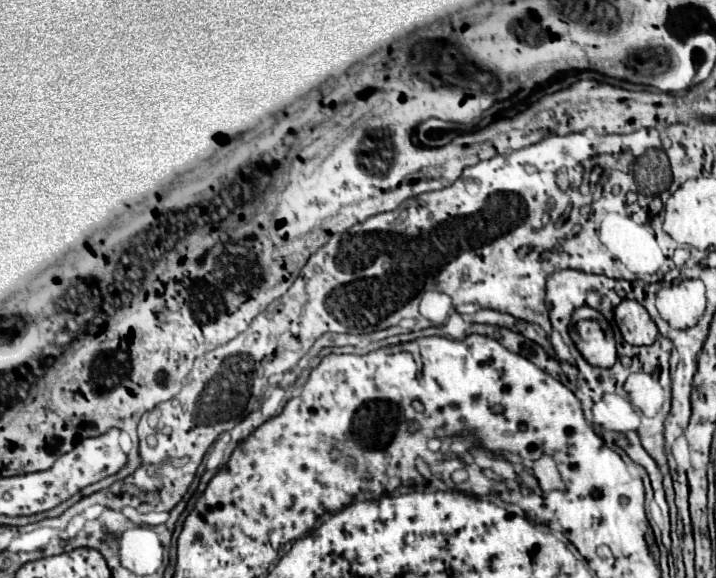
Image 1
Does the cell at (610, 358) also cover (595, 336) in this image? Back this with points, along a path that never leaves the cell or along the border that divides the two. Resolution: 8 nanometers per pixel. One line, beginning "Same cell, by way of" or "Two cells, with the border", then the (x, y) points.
Same cell, by way of (601, 346)

